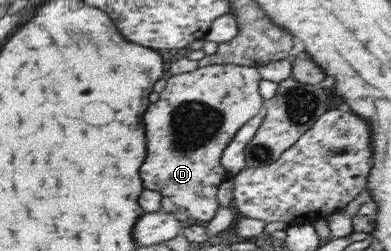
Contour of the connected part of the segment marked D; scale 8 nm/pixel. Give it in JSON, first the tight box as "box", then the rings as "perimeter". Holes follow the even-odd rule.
{"box":[141,64,264,220],"perimeter":[[[231,64],[207,66],[187,74],[172,76],[167,88],[161,92],[161,100],[149,106],[145,114],[145,124],[149,130],[149,158],[141,168],[141,176],[145,178],[145,188],[151,188],[163,195],[164,211],[177,214],[183,219],[213,220],[216,217],[215,214],[220,209],[217,202],[219,184],[230,177],[228,170],[222,165],[225,149],[263,108],[264,96],[261,95],[260,84],[264,79],[261,71],[253,66]],[[185,102],[197,102],[197,108],[181,110],[183,106],[189,106]]]}

